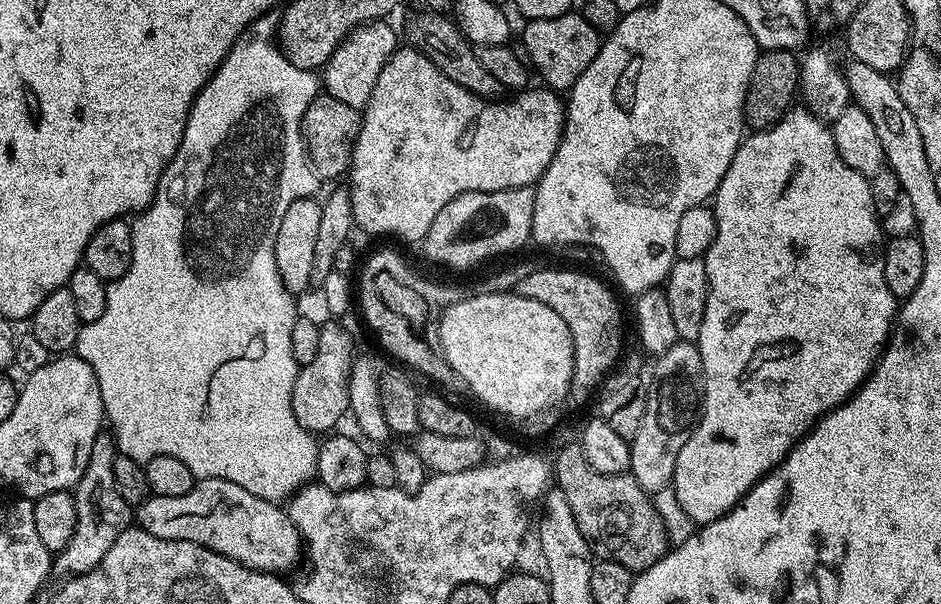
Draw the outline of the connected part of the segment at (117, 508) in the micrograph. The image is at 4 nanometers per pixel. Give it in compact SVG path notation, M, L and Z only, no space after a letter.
M102 434L94 438L94 450L90 450L90 458L86 462L86 470L76 484L74 495L78 522L74 526L74 538L61 552L55 553L51 575L59 578L81 576L98 566L102 558L114 546L118 534L130 527L134 520L134 508L122 498L118 490L118 482L114 478L114 458L118 455L116 441L111 435Z

